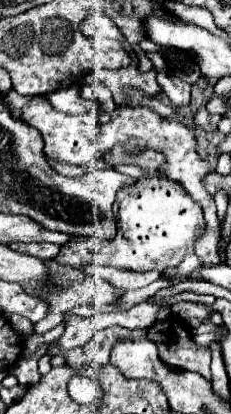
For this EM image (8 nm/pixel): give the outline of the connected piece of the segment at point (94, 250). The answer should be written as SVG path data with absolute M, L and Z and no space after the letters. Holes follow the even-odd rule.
M116 147L110 155L103 157L106 163L140 163L144 171L148 171L146 179L140 179L134 187L118 193L120 201L120 215L118 215L118 235L114 241L98 241L94 237L74 237L66 247L62 247L62 255L58 263L62 265L112 265L112 267L126 267L132 271L150 271L156 267L176 267L178 261L194 253L194 241L202 235L204 217L202 209L186 195L184 187L176 181L170 181L166 175L160 175L158 167L164 163L164 155L144 149L140 155L128 155L124 147ZM146 201L146 213L144 213Z

